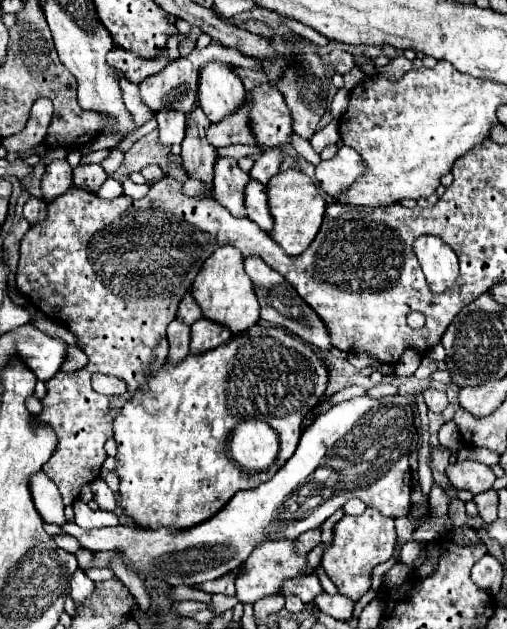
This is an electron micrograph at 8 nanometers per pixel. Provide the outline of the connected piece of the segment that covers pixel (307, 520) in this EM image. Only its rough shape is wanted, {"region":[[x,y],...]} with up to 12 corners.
{"region":[[358,396],[186,530],[62,530],[198,586],[350,498],[408,516],[412,400]]}

